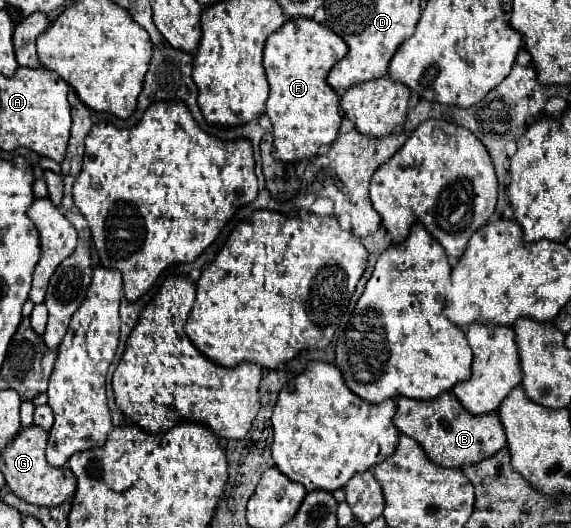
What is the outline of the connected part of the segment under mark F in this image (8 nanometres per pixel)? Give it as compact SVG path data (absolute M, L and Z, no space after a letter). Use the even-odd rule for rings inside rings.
M289 19L281 29L271 33L265 41L263 49L263 67L267 73L267 81L271 87L269 99L267 99L267 115L273 123L273 157L283 163L297 163L303 159L311 159L317 155L319 149L329 147L337 135L341 125L341 109L339 109L339 97L337 93L327 85L327 75L343 57L347 55L347 43L333 33L329 27L313 21L313 19Z

